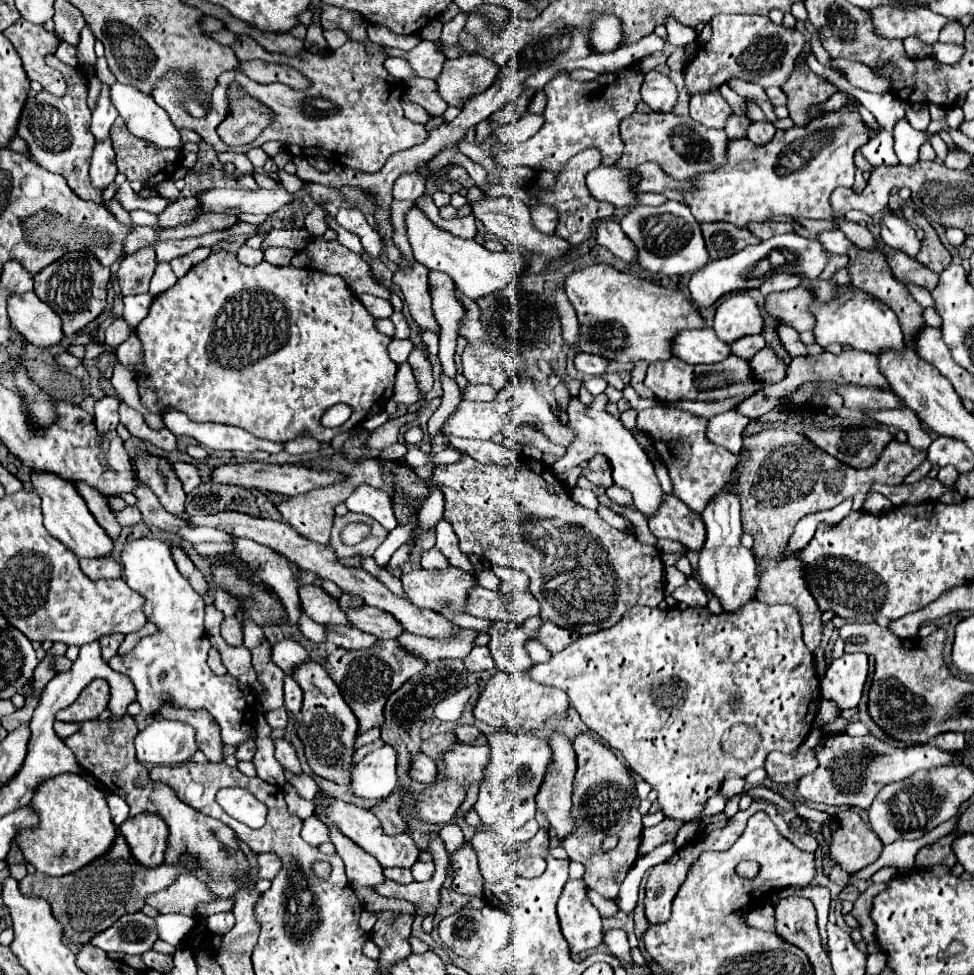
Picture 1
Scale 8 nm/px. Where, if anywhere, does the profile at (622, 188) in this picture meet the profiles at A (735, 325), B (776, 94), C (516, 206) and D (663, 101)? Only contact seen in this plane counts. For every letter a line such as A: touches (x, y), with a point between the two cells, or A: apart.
A: apart
B: apart
C: apart
D: apart

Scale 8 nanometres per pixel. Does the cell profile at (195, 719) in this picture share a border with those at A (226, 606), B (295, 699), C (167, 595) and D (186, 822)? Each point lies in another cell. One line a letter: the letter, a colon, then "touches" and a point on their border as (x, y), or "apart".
A: apart
B: apart
C: touches (194, 708)
D: apart

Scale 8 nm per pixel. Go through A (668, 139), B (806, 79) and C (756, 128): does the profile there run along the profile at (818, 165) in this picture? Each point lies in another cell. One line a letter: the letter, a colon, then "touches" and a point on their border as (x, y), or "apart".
A: touches (714, 167)
B: touches (803, 125)
C: touches (762, 143)

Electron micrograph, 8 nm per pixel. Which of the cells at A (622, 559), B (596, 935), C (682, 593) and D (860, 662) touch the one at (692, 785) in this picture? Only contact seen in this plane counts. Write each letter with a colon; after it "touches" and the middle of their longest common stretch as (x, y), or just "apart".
A: touches (619, 620)
B: apart
C: touches (696, 605)
D: touches (819, 688)

